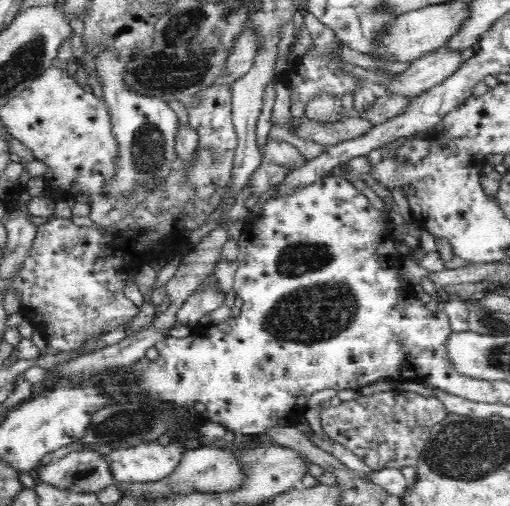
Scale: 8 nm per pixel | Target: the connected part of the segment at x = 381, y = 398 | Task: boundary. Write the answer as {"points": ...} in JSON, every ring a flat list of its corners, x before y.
{"points":[[397,388,369,396,360,394,349,401,335,401,318,412,321,414,322,429,331,440,345,446,374,471,416,467,434,426,449,413,434,396,403,392]]}

